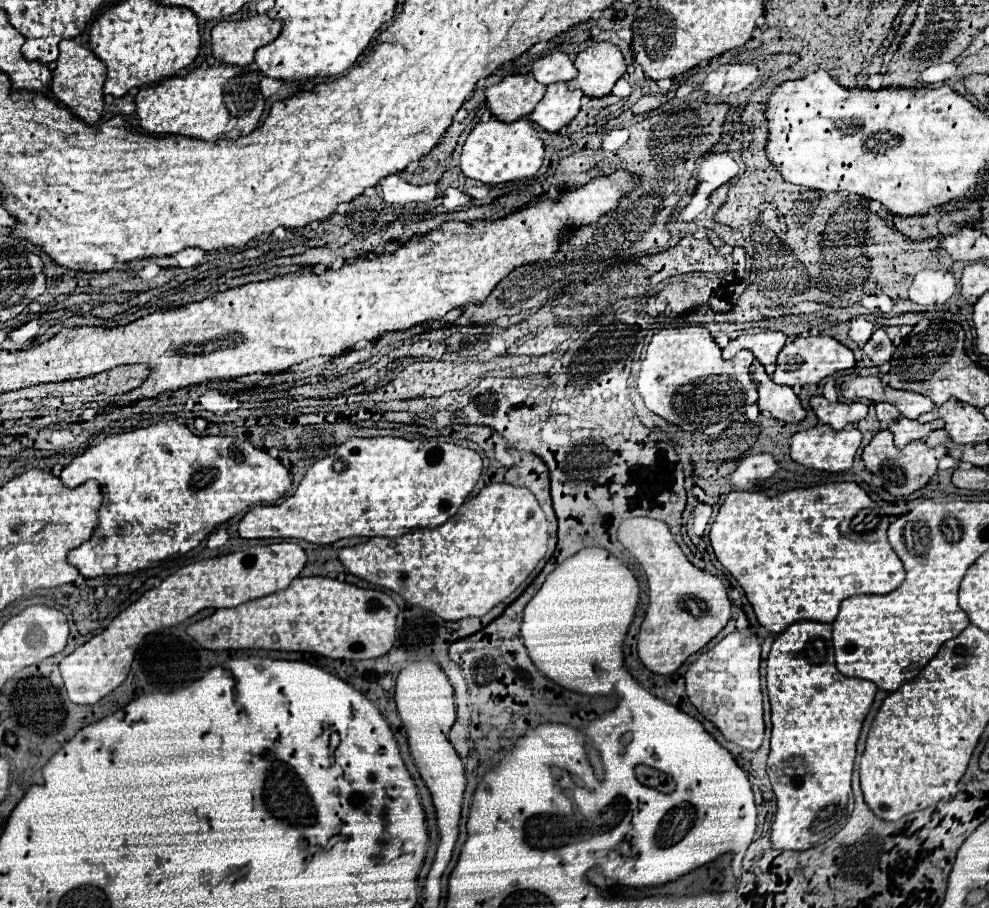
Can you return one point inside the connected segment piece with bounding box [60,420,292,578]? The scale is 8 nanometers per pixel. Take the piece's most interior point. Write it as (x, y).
(165, 489)

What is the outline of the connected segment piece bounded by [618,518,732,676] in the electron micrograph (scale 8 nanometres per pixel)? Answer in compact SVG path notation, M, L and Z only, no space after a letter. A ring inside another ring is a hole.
M628 518L618 528L618 540L634 554L648 578L650 602L638 634L640 660L654 674L674 674L688 656L702 650L730 620L728 592L720 578L688 562L662 520Z

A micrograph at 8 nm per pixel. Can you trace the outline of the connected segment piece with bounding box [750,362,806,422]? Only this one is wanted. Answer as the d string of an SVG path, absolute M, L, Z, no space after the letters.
M754 362L750 366L750 376L760 394L758 398L760 412L768 412L772 418L782 422L800 422L806 418L806 410L802 408L794 390L790 386L774 384L760 362Z

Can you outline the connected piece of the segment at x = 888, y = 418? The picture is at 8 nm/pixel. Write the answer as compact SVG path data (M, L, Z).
M876 404L876 416L882 422L882 426L894 434L894 444L898 448L904 448L912 440L926 438L932 430L944 428L944 420L920 424L918 420L910 420L910 418L902 416L896 410L896 406L892 406L892 404Z

